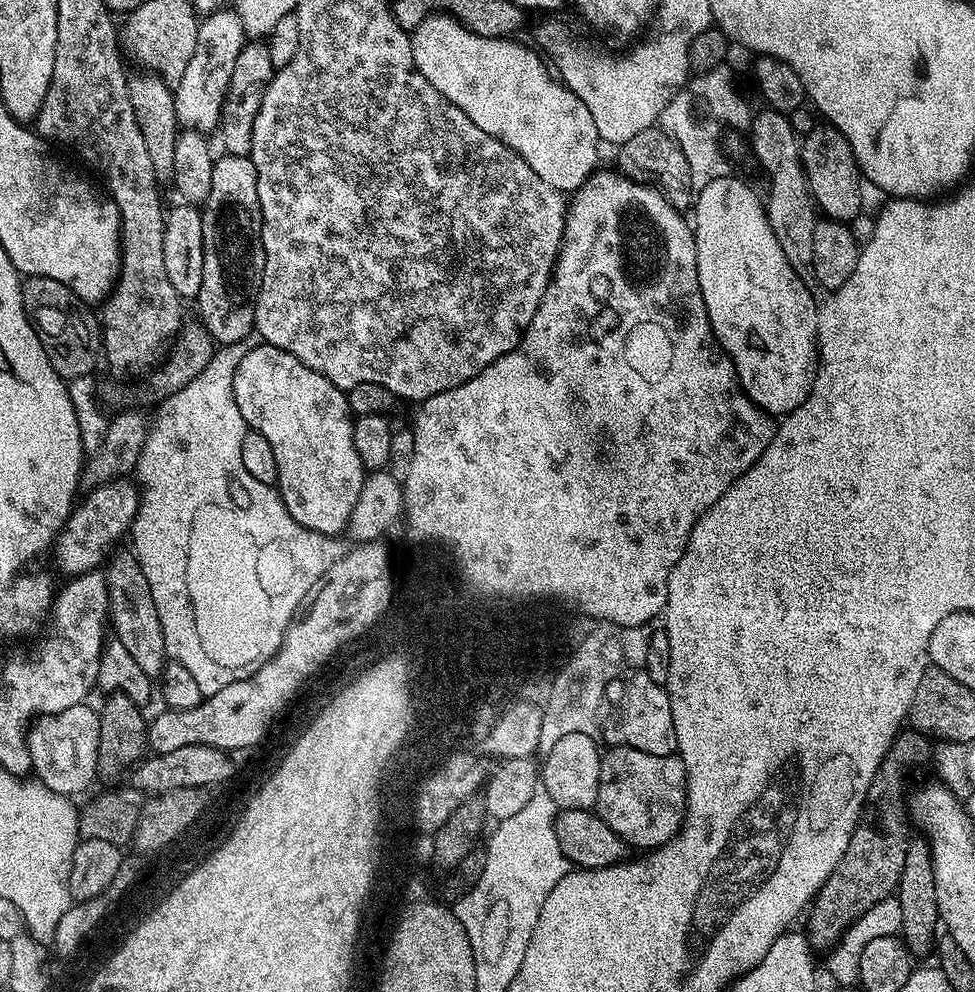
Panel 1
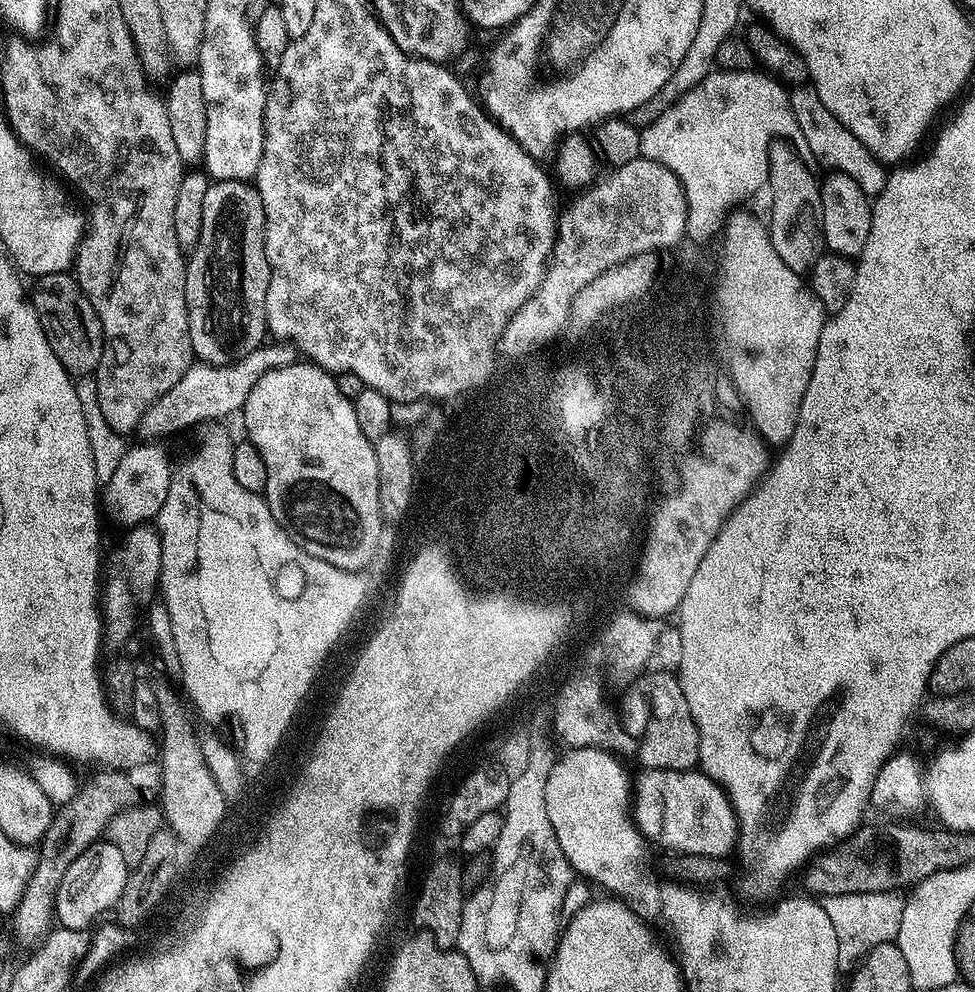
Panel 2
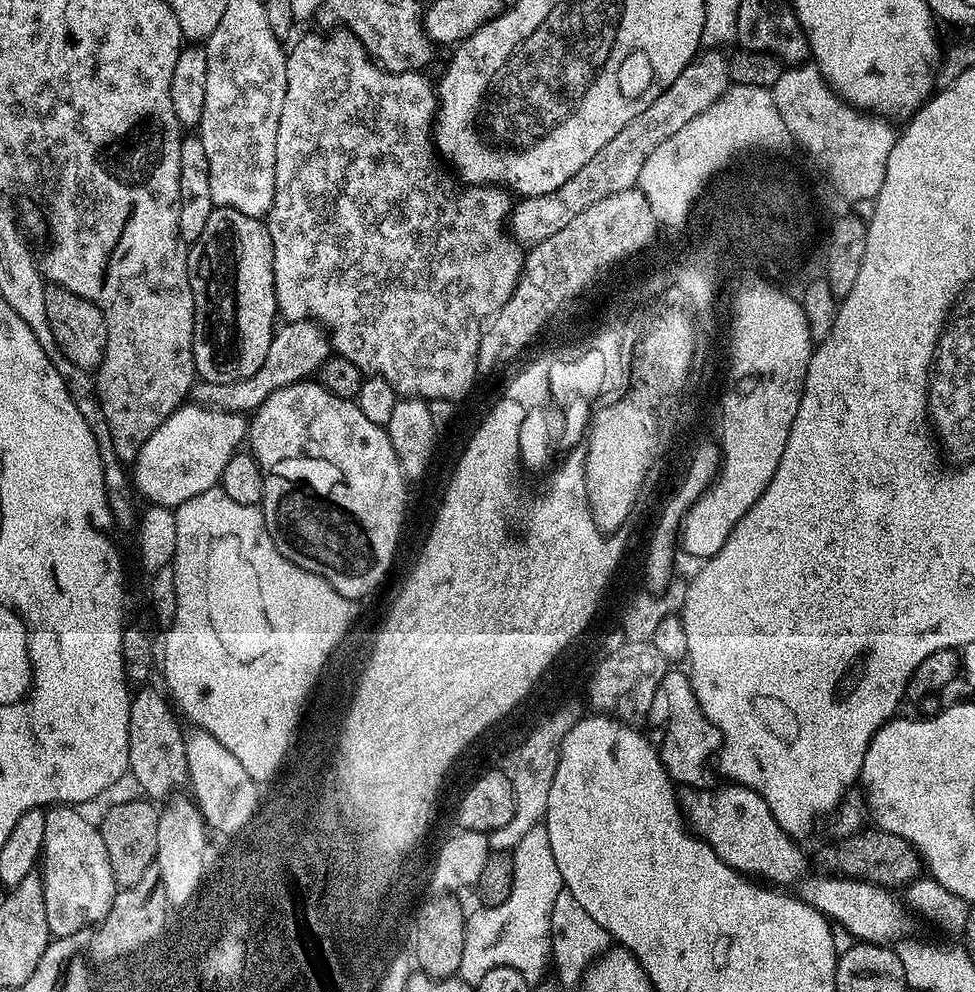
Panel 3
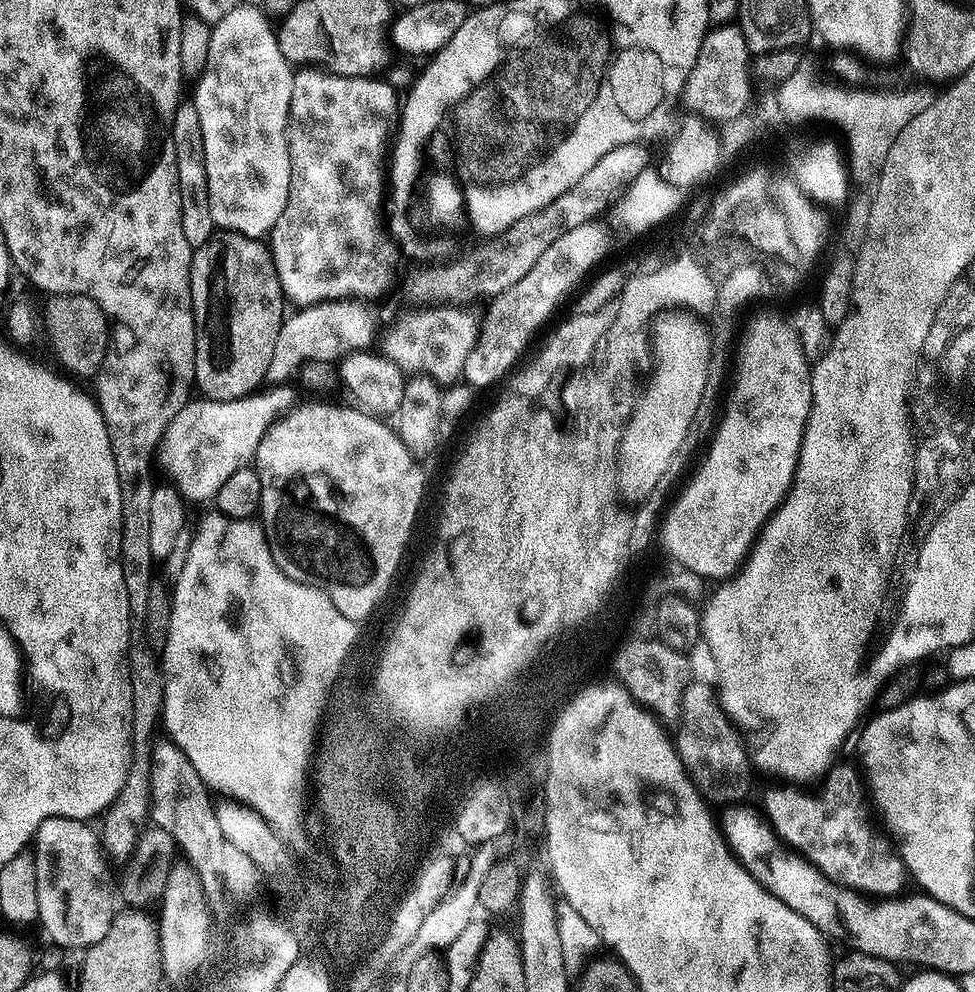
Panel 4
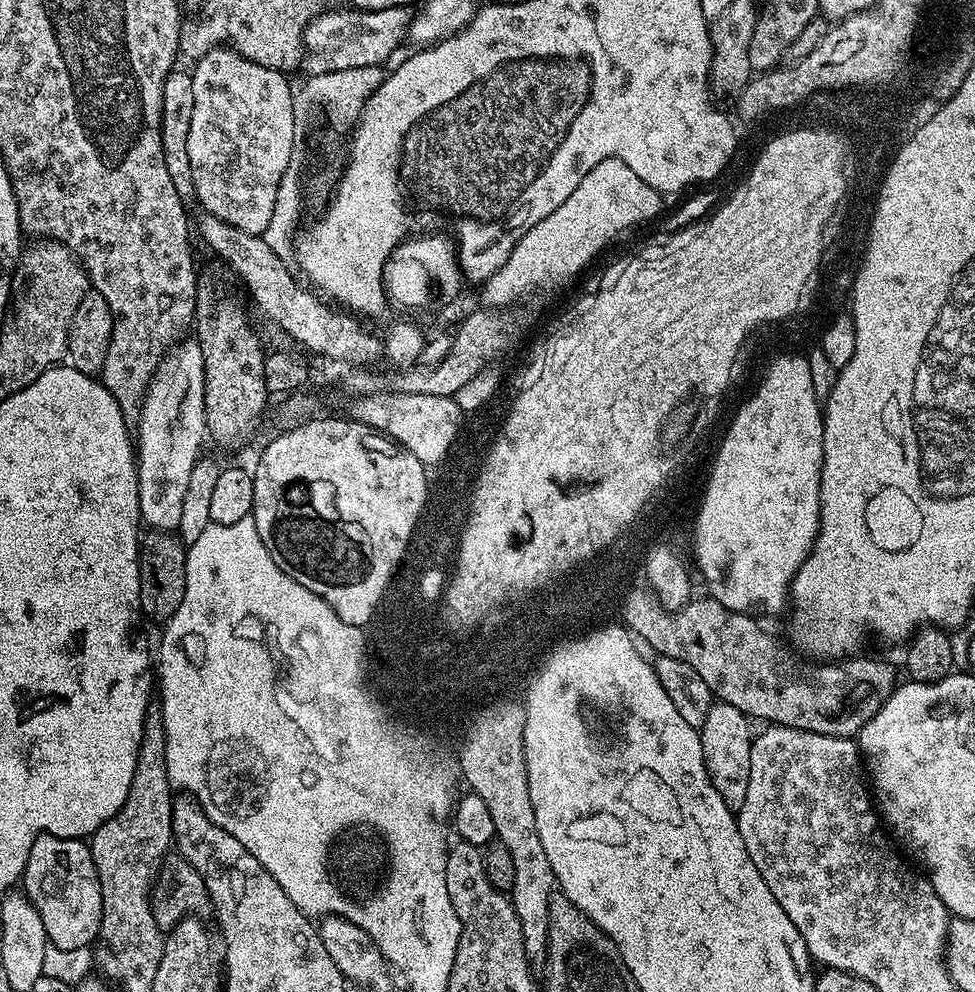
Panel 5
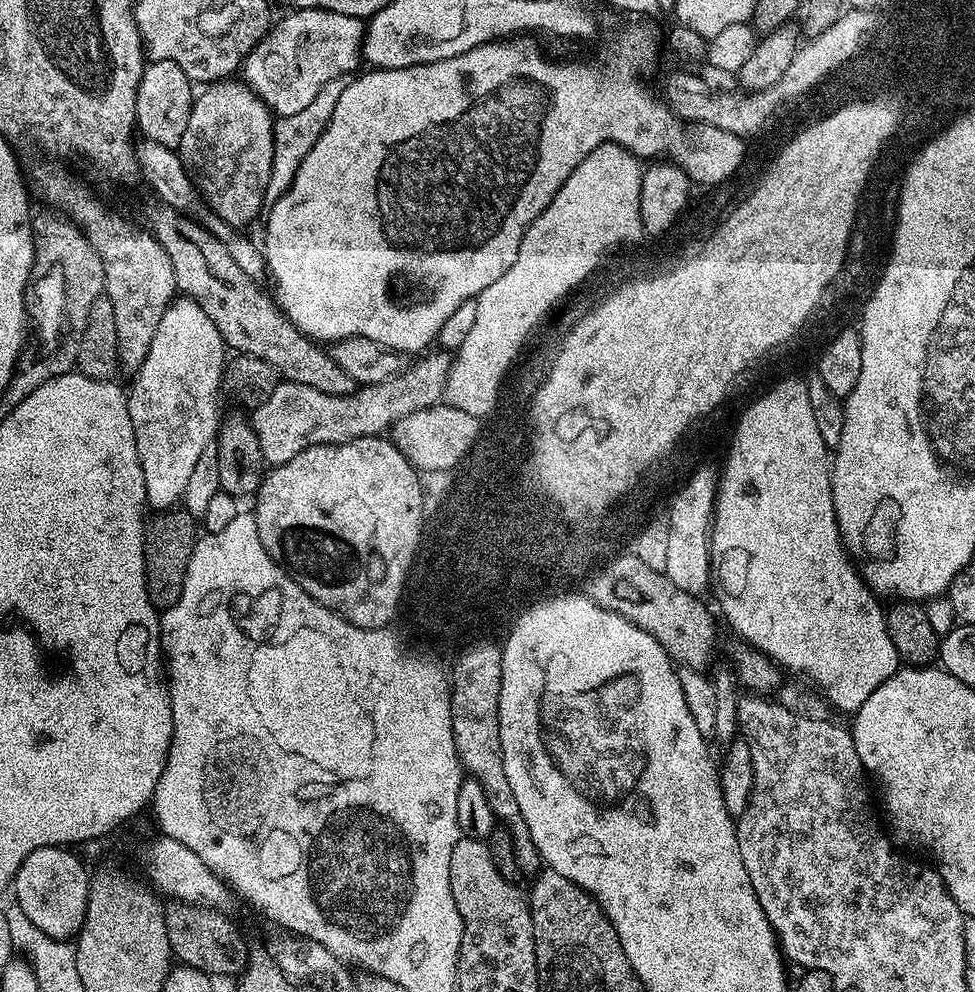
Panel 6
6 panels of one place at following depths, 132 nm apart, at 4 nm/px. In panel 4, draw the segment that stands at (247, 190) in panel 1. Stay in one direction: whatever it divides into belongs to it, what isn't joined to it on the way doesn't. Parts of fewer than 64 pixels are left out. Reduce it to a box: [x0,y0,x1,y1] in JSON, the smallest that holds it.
[190,231,286,400]

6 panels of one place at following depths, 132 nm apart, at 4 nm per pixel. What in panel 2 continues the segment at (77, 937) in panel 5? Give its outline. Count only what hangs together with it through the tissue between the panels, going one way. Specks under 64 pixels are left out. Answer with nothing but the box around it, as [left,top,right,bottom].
[54,842,128,931]

